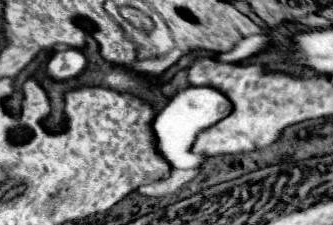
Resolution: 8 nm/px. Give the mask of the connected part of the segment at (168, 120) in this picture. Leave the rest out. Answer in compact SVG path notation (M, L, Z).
M185 88L177 90L165 106L155 114L151 122L151 132L155 140L155 150L161 158L165 158L171 168L199 168L205 162L205 156L193 154L191 146L197 138L197 134L213 124L217 124L221 118L225 118L231 112L231 102L213 88Z

